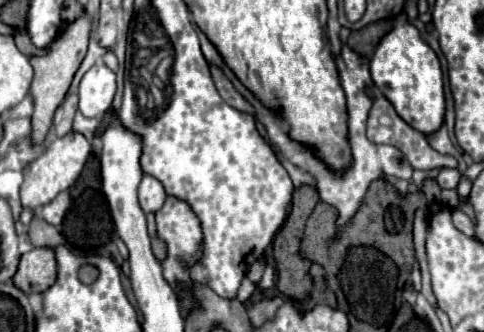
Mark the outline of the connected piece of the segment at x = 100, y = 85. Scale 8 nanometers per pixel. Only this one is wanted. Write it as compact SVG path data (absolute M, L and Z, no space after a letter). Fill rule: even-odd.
M95 64L79 84L79 110L87 118L101 118L115 96L115 74L105 64Z

